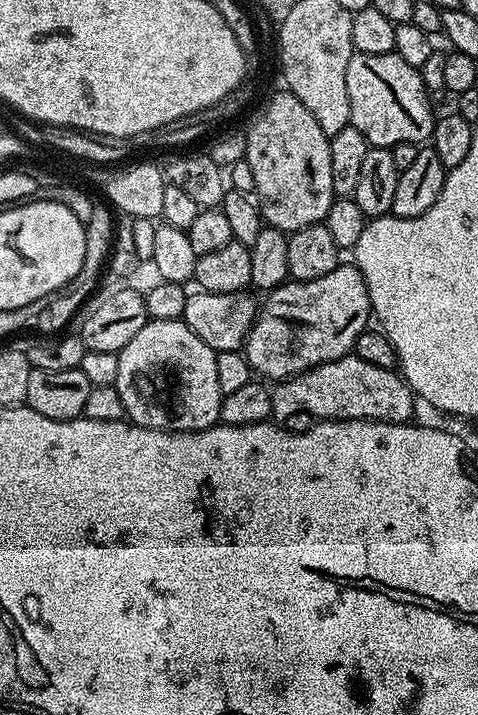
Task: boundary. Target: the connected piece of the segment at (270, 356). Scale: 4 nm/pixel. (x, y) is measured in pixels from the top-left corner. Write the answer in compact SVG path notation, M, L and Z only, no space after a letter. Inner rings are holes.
M352 262L340 263L322 278L285 282L265 296L268 297L259 305L256 322L248 331L246 355L253 373L261 372L272 382L349 355L372 316L366 278Z

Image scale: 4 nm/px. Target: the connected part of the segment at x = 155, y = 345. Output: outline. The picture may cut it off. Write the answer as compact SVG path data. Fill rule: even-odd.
M149 319L148 323L142 326L142 330L138 330L138 334L134 334L134 338L130 338L130 342L126 342L124 349L118 354L118 378L114 386L118 390L118 395L122 398L125 417L127 417L131 423L142 426L143 428L167 428L169 432L200 432L203 428L213 427L213 425L220 420L222 393L218 386L216 353L212 351L210 346L206 346L206 342L202 342L202 338L198 338L198 334L194 334L194 330L188 328L188 325L184 323L183 319Z

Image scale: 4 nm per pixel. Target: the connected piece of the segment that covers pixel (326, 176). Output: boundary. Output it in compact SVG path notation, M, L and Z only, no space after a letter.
M281 90L268 100L260 117L246 128L248 141L244 160L252 175L252 184L260 195L259 215L269 228L285 234L324 222L334 193L330 182L329 137L314 122L314 114L302 106L293 92Z

